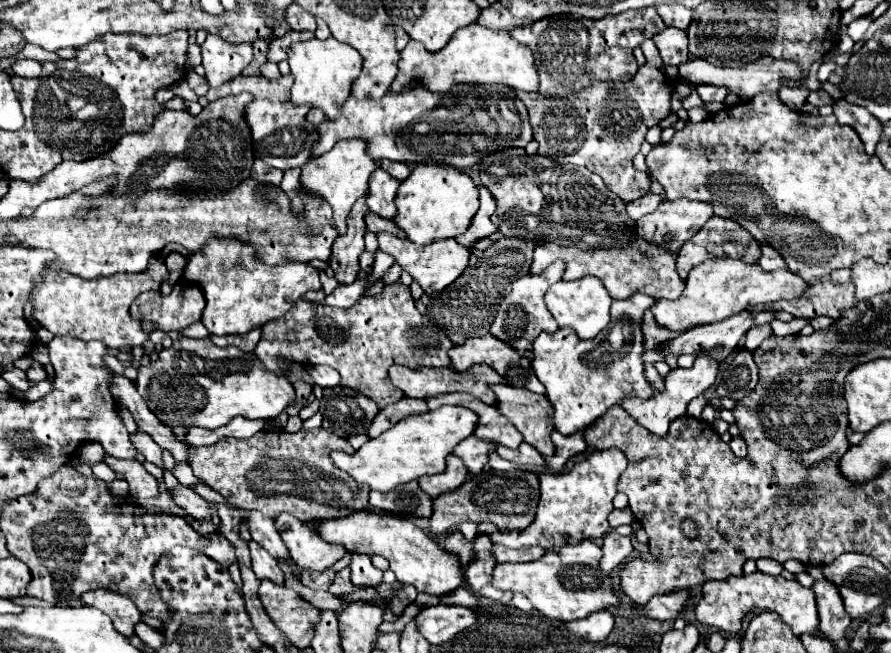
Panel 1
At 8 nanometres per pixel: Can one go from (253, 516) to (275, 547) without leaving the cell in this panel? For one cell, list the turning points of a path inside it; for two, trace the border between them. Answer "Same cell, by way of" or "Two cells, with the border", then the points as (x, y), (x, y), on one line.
Same cell, by way of (275, 541)

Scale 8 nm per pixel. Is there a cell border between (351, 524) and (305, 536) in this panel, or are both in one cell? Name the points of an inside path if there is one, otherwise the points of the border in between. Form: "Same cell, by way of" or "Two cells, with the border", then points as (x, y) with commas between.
Two cells, with the border (307, 522), (310, 527), (313, 527), (319, 533), (319, 536), (326, 543), (342, 546), (347, 552)

